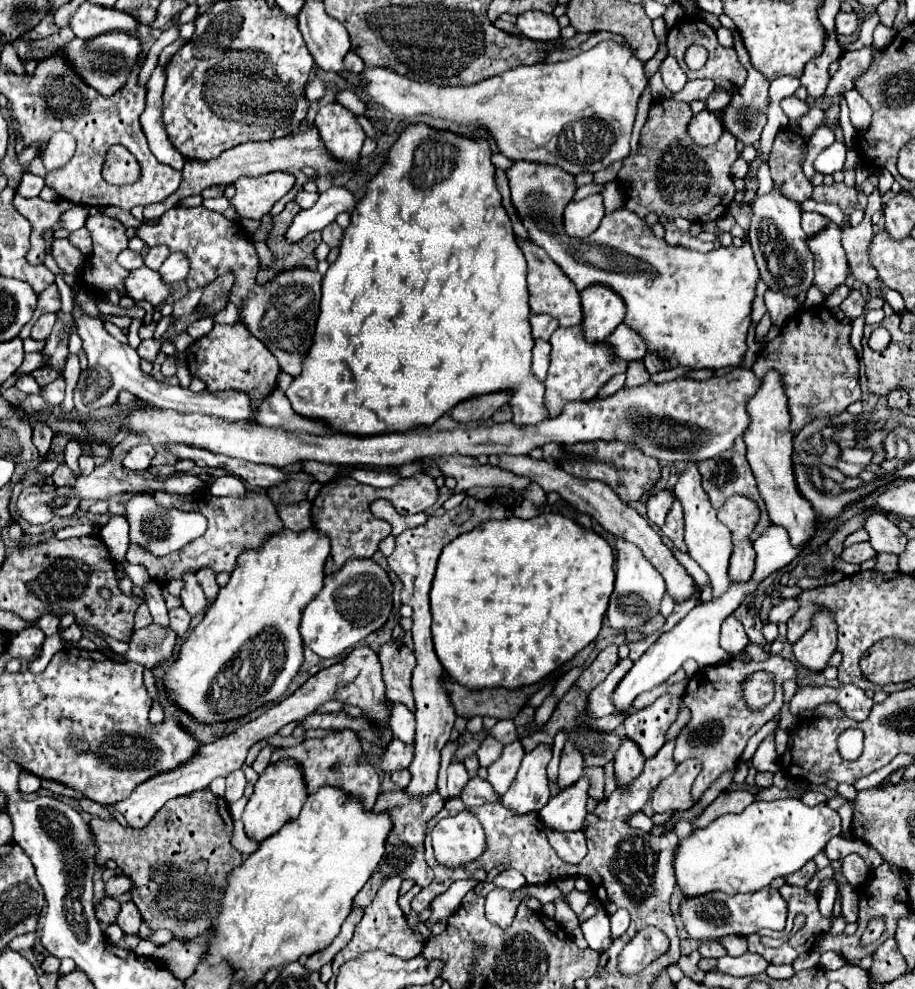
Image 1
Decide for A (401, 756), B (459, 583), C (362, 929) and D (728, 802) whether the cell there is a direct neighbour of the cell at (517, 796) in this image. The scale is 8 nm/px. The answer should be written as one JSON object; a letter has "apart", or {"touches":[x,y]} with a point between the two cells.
{"A":"apart","B":"apart","C":"apart","D":"apart"}

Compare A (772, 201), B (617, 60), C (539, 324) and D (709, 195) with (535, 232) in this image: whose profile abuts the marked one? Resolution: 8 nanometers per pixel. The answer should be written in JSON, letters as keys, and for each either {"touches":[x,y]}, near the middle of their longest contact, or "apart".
{"A":{"touches":[755,260]},"B":{"touches":[547,163]},"C":"apart","D":{"touches":[634,212]}}

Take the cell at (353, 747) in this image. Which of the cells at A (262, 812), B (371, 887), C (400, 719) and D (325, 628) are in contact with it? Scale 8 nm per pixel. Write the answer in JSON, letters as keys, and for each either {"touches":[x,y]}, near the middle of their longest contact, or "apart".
{"A":{"touches":[300,769]},"B":{"touches":[375,801]},"C":"apart","D":"apart"}

